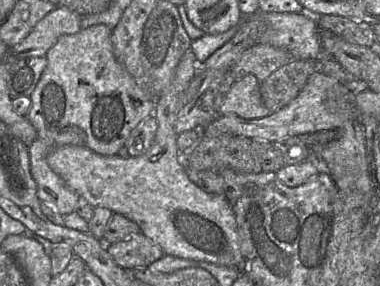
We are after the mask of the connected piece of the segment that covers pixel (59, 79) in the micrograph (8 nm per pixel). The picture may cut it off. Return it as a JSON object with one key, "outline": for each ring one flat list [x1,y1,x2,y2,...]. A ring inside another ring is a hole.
{"outline":[[96,24,75,34,61,36,47,51,47,65,29,96,31,106,26,116,37,131,36,139,28,146,30,172,37,185,39,200,47,202,63,216,76,211,82,199,50,168,47,163,48,153,58,146,77,145,101,155,116,155,139,122,153,116,155,98,145,92,116,59,111,43,111,30,104,24]]}

